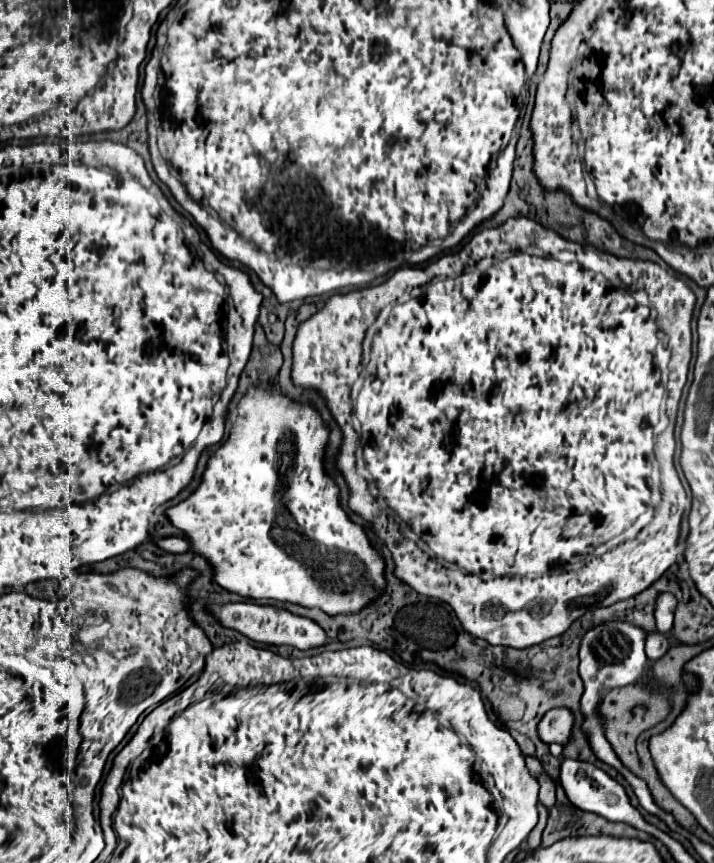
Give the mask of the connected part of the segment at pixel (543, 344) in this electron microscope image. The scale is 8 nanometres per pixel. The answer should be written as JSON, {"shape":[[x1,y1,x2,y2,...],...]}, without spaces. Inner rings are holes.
{"shape":[[512,217,512,219,508,219,508,221,506,221,504,225,500,225,500,227,484,229,484,231,476,233,476,235,470,239,470,243,466,243,466,247,464,247,460,253,456,253,456,255,444,255,444,257,440,257,436,263,432,263,430,267,424,267,424,269,422,269,422,267,402,267,402,269,398,269,388,281,384,281,382,285,366,287,366,289,358,289,358,291,350,291,350,293,346,293,346,295,332,295,332,297,326,301,326,305,324,305,318,313,314,313,310,319,306,319,306,321,302,321,302,323,298,325,298,331,296,331,296,337,294,337,294,347,292,347,292,357,294,357,294,359,292,359,292,381,294,381,296,387,316,389,316,391,322,395,322,399,324,399,328,411,332,411,334,421,336,421,338,427,342,429,342,445,340,445,340,455,338,455,338,459,336,459,336,461,338,461,336,467,338,467,338,471,344,475,344,481,348,483,348,489,350,489,348,507,350,507,354,513,358,513,364,521,372,523,376,535,384,539,386,547,390,549,390,553,392,553,392,557,394,557,394,575,396,575,402,583,410,585,414,591,418,591,418,593,422,593,422,595,426,595,426,597,436,597,436,599,448,603,448,605,454,609,454,613,456,613,456,617,460,619,460,623,462,623,462,627,464,627,466,633,470,633,470,635,474,635,474,637,480,637,480,639,488,641,490,645,506,645,506,647,514,647,514,649,524,649,524,647,532,647,532,645,544,643,544,641,550,639,550,637,562,635,562,633,564,633,578,617,582,617,586,611,592,611,592,609,596,609,596,607,608,607,608,605,612,605,612,603,616,603,616,601,630,599,630,597,642,593,646,587,650,587,654,581,658,581,658,579,662,577,662,573,676,561,682,513,685,512,687,507,690,507,691,502,681,483,674,463,677,444,674,429,678,411,678,401,680,401,680,395,682,395,682,387,686,385,688,367,690,367,690,359,692,359,692,329,690,329,690,325,692,325,692,317,694,317,694,307,696,307,696,295,694,295,694,291,686,285,686,281,682,281,676,273,668,273,666,269,662,269,660,265,656,265,656,263,652,263,652,261,616,257,597,250,593,245,581,245,566,240,564,237,560,237,556,231,538,225,538,223,532,221,530,217],[528,247,540,247,540,249,544,249,544,253,550,257,536,257,536,255,528,255,528,253,524,253,524,251,516,251,516,249,528,249],[490,257,498,257,498,259,494,259,492,265,488,265,486,269,482,269,482,267,480,267,480,265,482,265,482,259,486,261,486,259,490,259],[614,271,620,275,620,279,622,279,626,285,632,285,632,289,644,290,631,291,628,287,625,287],[452,273,458,273,456,279,440,279,440,275,452,275],[361,369,366,369,366,381,364,381,364,387,362,387,362,391,360,391,360,395,358,395,358,399,356,399,356,407,354,407,350,396,351,386,354,380,359,377],[353,408,356,417,358,417,358,421,362,423,362,451,364,451,364,455,356,455,360,444,353,427]]}

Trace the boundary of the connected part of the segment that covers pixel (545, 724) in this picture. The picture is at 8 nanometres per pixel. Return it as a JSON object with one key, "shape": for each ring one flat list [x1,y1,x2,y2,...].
{"shape":[[552,709,538,723,538,735,544,743,560,743,564,745,570,737,570,729,574,723,574,715,568,709]]}

